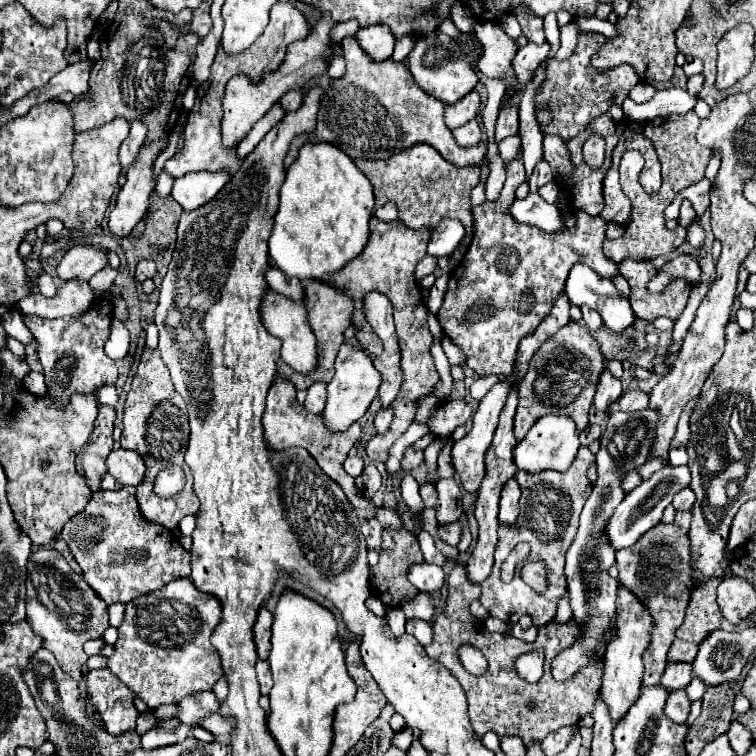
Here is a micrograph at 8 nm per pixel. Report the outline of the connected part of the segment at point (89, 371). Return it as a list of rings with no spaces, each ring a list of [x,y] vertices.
[[[111,294],[97,296],[93,306],[89,306],[89,310],[79,318],[64,316],[47,320],[38,316],[23,316],[25,326],[33,332],[39,346],[39,362],[43,366],[45,382],[49,388],[47,398],[53,398],[57,404],[65,404],[75,392],[93,394],[99,386],[117,382],[117,366],[103,350],[107,334],[111,334],[111,320]]]

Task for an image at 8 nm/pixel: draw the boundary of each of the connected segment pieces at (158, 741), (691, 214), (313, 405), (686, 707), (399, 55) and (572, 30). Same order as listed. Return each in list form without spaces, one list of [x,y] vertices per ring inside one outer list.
[[[179,724],[175,730],[165,730],[165,728],[155,728],[155,730],[149,730],[147,734],[141,736],[143,740],[143,748],[145,750],[153,750],[153,748],[159,748],[159,746],[171,746],[171,744],[179,744],[181,740],[185,740],[189,736],[189,730],[193,726],[189,724]]]
[[[683,200],[683,204],[680,207],[679,218],[677,218],[677,222],[679,222],[679,226],[683,226],[683,228],[687,228],[689,226],[689,222],[696,218],[696,212],[693,210],[693,206],[691,206],[691,202],[689,200]]]
[[[315,382],[307,388],[307,398],[303,402],[305,410],[313,412],[313,414],[321,414],[323,412],[323,404],[325,404],[325,398],[327,398],[327,384],[325,382]]]
[[[679,690],[679,692],[671,692],[669,698],[667,698],[667,704],[665,704],[665,714],[673,720],[673,722],[685,722],[687,716],[689,716],[689,710],[691,710],[691,700],[687,698],[685,690]]]
[[[409,34],[401,36],[401,38],[397,40],[397,48],[395,48],[395,52],[393,52],[393,58],[395,58],[397,62],[403,62],[403,60],[409,56],[409,52],[413,50],[413,46],[415,46],[415,38],[413,38],[413,36],[409,36]]]
[[[573,22],[561,28],[561,46],[559,46],[557,54],[555,54],[557,60],[559,60],[559,58],[565,60],[565,58],[571,56],[571,52],[575,50],[575,40],[577,40],[577,36],[579,36],[579,30],[575,28]]]

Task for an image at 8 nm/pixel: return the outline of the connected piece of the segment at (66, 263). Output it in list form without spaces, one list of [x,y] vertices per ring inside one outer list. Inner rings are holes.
[[[73,246],[65,252],[61,264],[57,266],[57,274],[61,280],[83,280],[89,282],[93,274],[107,266],[107,252],[97,246]]]

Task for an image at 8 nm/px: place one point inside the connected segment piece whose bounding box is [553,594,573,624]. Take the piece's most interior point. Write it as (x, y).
(564, 612)

